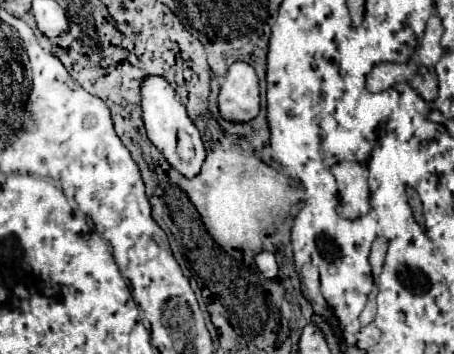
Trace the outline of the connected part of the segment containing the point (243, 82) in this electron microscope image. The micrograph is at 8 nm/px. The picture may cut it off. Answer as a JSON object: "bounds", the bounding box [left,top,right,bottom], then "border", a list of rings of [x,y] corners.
{"bounds":[219,63,259,121],"border":[[[233,63],[219,91],[219,111],[231,121],[251,121],[259,113],[259,77],[249,63]]]}

